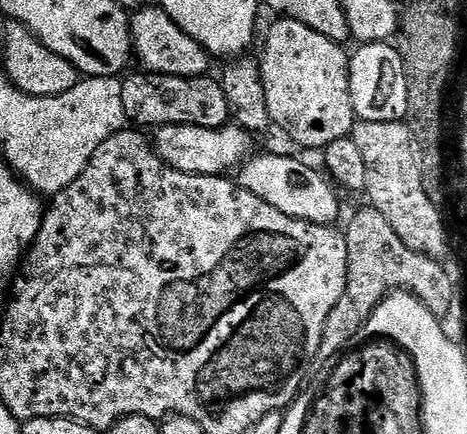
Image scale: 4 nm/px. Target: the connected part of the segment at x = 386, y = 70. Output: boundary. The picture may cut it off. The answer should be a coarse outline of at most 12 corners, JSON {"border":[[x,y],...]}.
{"border":[[392,42],[349,60],[354,116],[404,120],[407,77]]}

